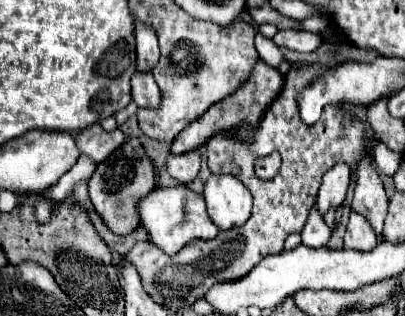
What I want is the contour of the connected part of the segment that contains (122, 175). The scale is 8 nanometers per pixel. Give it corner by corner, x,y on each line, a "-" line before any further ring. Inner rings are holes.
130,137
118,151
98,163
94,175
90,177
90,201
96,213
116,235
130,235
140,225
138,199
158,187
156,179
156,167
152,165
146,149
140,145
140,139

